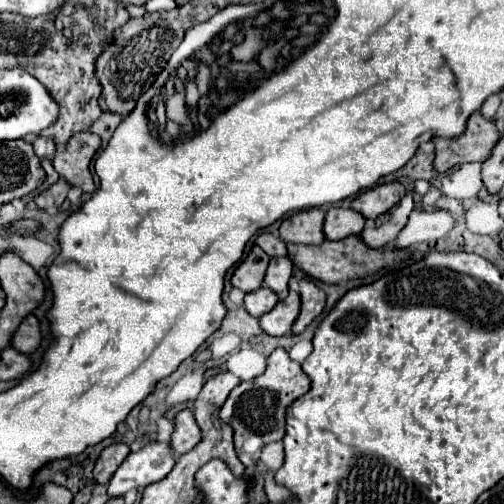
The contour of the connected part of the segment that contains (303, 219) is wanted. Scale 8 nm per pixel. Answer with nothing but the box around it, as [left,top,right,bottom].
[280,210,324,244]

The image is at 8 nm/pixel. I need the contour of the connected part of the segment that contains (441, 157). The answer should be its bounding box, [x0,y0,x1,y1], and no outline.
[432,112,500,174]

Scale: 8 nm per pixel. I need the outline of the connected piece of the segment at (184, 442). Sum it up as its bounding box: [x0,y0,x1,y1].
[172,410,202,454]

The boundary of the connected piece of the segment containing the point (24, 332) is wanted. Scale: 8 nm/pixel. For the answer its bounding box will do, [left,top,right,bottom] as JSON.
[10,314,40,354]

